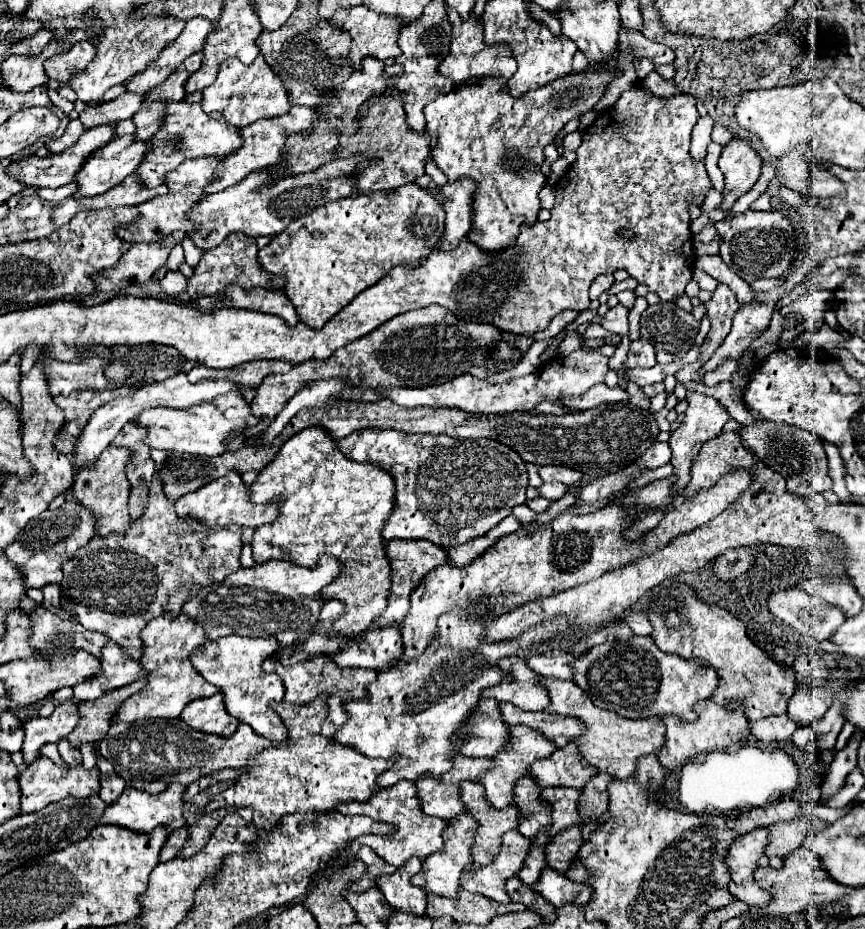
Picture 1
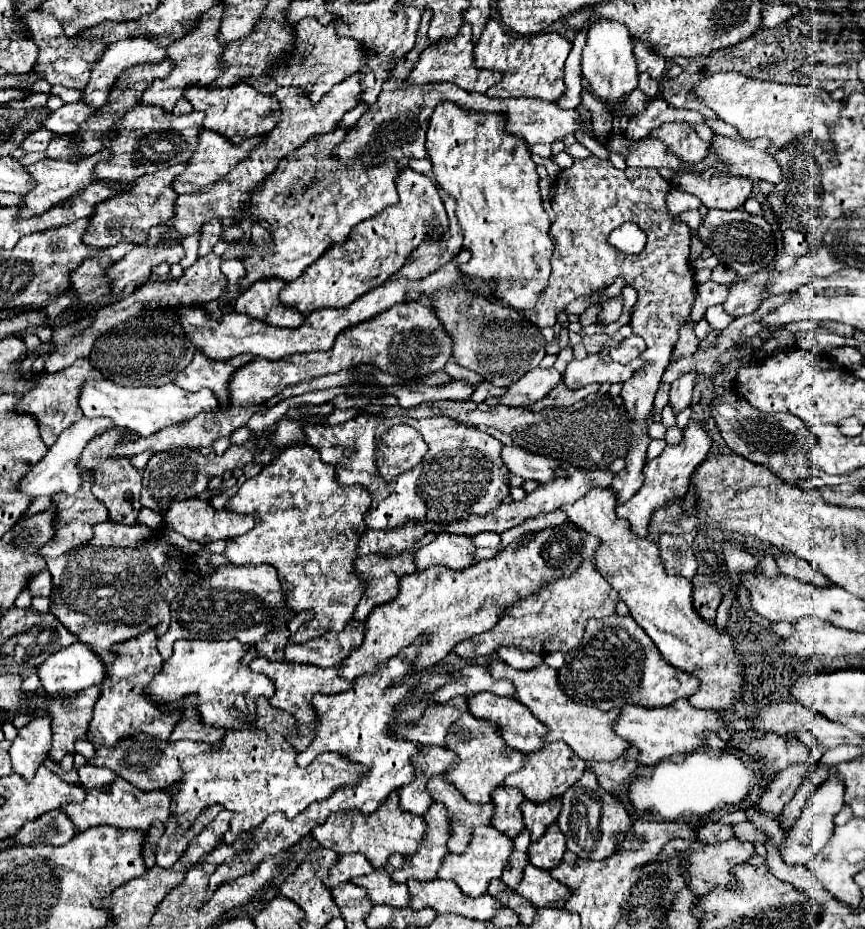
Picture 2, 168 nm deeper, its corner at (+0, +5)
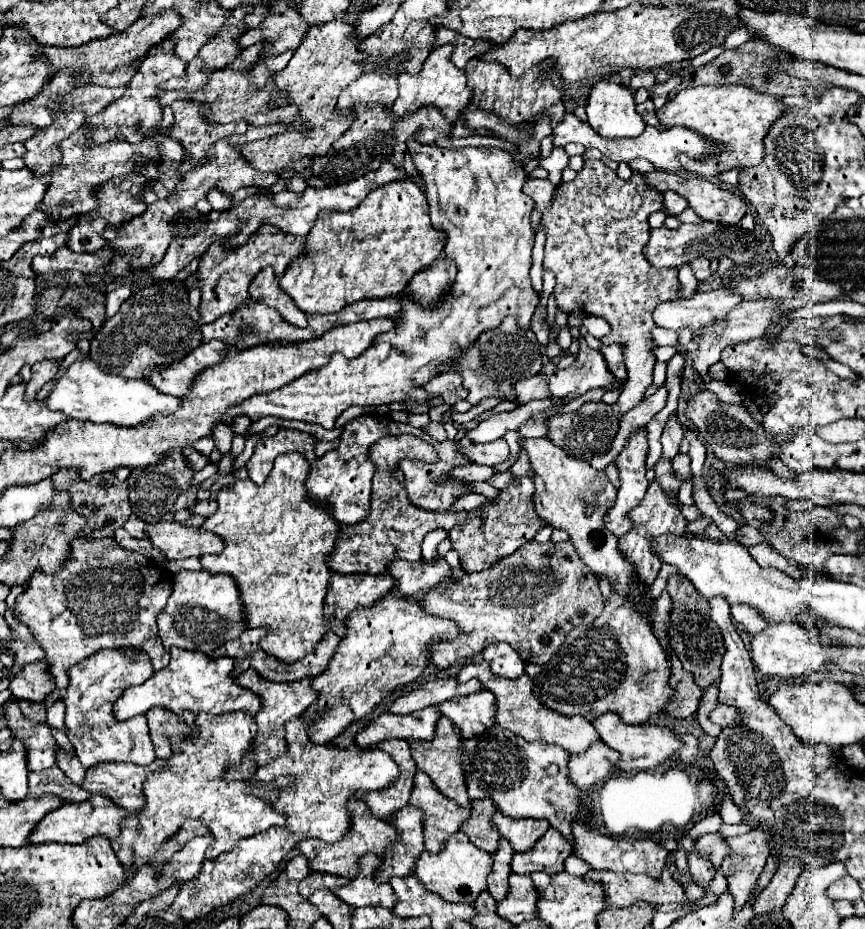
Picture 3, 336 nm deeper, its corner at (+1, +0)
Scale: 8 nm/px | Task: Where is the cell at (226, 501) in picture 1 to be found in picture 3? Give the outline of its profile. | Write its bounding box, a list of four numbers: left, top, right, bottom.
[146,522,224,560]

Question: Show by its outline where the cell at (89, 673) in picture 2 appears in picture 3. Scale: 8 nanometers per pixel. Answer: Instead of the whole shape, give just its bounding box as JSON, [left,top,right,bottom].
[8,662,54,702]

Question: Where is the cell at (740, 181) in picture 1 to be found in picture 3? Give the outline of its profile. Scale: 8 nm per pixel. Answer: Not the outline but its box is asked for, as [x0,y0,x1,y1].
[644,170,746,226]

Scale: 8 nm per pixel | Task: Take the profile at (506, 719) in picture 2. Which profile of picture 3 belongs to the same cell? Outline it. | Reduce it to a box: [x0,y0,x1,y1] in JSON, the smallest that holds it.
[438,690,496,738]

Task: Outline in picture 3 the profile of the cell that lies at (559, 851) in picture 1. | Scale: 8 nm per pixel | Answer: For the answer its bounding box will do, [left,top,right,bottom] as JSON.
[512,828,572,874]

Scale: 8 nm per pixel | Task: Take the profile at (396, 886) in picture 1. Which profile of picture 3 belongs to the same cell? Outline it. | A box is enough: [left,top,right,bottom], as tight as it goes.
[334,852,396,908]

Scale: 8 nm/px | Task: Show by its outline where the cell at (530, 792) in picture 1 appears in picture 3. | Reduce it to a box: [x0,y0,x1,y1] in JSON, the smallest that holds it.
[460,800,500,852]

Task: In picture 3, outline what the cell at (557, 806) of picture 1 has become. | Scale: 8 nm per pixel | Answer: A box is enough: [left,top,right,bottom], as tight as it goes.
[492,812,550,852]

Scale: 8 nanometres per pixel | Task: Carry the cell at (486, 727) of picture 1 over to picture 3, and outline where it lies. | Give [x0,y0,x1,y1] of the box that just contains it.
[354,706,440,748]

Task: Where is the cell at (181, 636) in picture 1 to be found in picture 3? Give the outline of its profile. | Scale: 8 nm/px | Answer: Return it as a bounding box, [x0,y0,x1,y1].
[64,650,156,768]

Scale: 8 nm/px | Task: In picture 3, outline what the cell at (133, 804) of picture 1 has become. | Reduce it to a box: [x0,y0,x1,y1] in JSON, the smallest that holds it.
[28,794,138,844]

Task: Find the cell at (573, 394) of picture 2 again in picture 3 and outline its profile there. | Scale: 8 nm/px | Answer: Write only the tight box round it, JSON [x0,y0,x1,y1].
[466,400,556,442]

